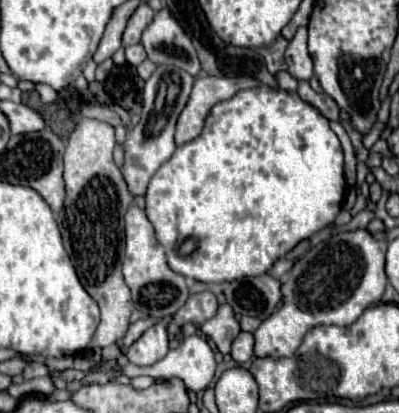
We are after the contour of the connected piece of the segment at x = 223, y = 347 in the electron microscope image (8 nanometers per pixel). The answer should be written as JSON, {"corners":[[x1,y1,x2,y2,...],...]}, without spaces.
{"corners":[[222,304,216,312,214,318,206,320,202,324,202,332,206,336,210,336,210,340,216,344,216,348,222,354,230,352,230,346,234,342,234,338,240,334,240,324,234,318,234,312,230,310,228,304]]}

